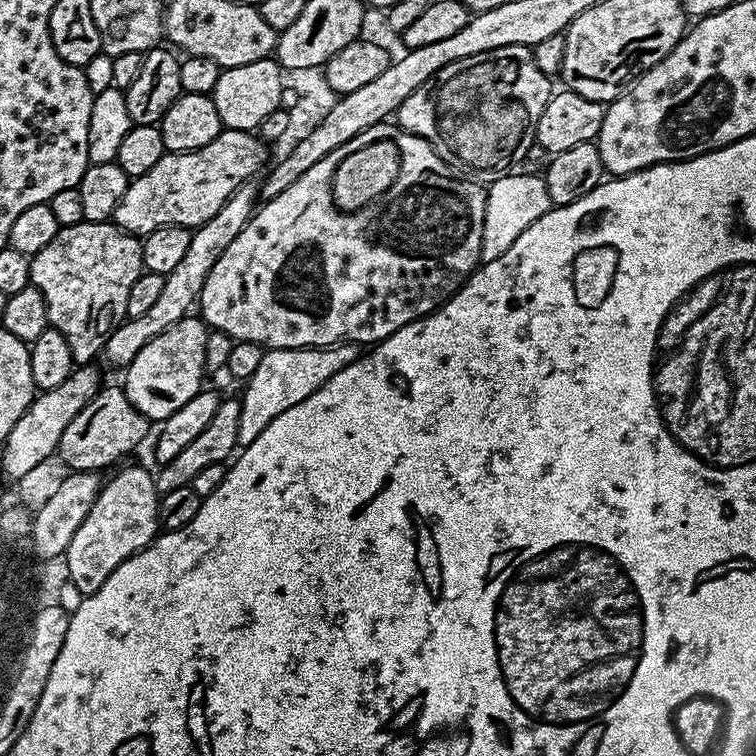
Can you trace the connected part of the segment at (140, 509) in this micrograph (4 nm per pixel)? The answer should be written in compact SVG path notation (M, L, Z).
M124 468L115 472L101 483L90 514L86 514L82 526L74 530L74 538L70 538L70 546L62 557L63 563L68 563L67 579L78 586L84 597L94 594L122 562L132 559L135 552L141 552L158 535L161 493L156 490L155 475L144 468Z

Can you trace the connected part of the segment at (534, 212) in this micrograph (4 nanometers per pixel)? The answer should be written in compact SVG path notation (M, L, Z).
M505 174L495 177L487 185L486 191L488 197L482 226L482 246L480 247L480 259L484 262L506 254L506 250L510 250L510 246L514 246L514 242L518 242L518 234L522 234L522 230L526 230L531 224L538 222L538 218L542 218L542 214L546 214L548 209L553 207L550 194L544 185L543 175Z

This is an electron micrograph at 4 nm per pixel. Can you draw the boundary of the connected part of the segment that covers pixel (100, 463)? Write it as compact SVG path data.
M101 387L96 397L62 430L58 455L62 462L73 472L94 472L111 469L115 460L128 456L148 436L150 421L126 398L123 387Z

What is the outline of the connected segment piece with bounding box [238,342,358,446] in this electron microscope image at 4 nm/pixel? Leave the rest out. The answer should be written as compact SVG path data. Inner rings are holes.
M347 342L331 348L274 348L265 351L258 370L243 385L244 396L239 397L240 417L238 418L238 445L243 446L254 442L278 414L290 410L290 406L298 406L302 398L310 398L318 386L322 386L338 370L342 370L358 355L355 344Z

